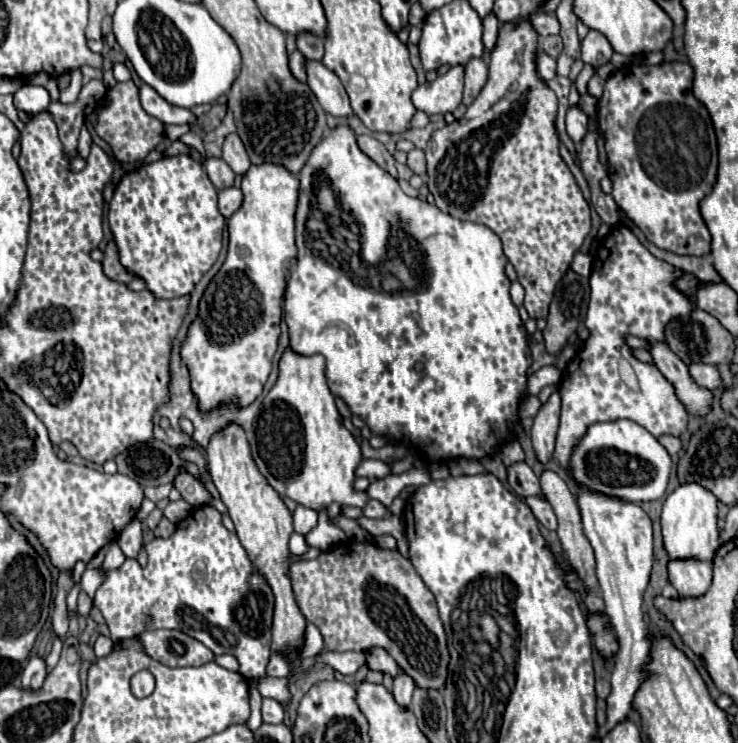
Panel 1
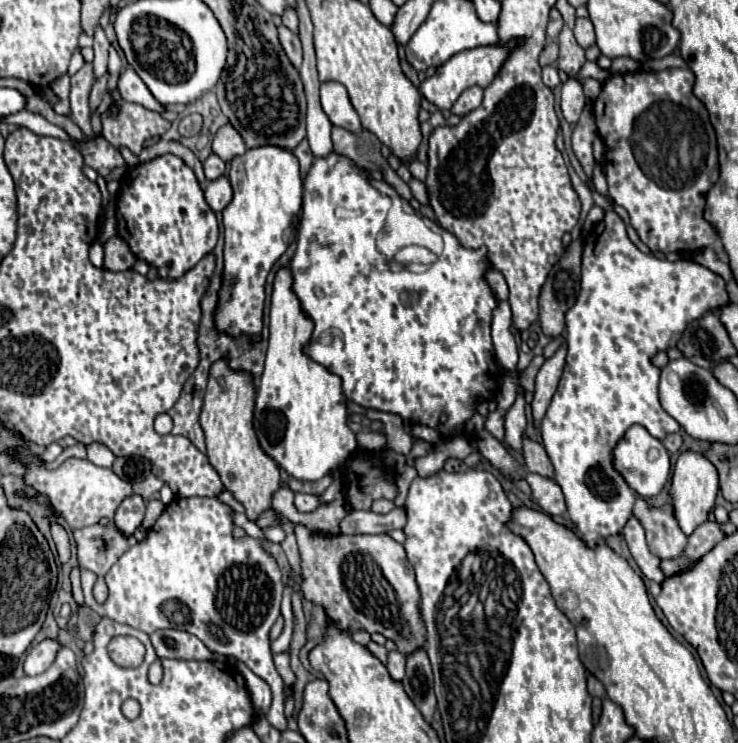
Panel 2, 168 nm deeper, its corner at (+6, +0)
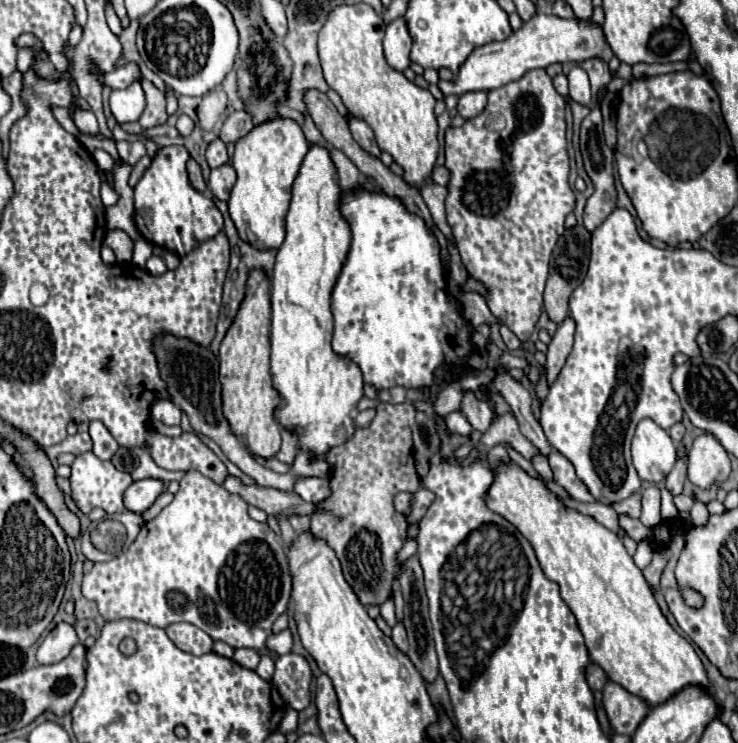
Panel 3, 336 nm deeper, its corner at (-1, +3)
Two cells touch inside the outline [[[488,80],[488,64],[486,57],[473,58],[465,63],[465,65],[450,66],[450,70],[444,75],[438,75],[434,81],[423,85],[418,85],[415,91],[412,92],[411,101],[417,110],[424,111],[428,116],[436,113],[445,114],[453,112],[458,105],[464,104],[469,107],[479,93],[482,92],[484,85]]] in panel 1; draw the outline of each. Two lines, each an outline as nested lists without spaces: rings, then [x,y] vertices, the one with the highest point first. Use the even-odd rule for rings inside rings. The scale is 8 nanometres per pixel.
[[[486,57],[473,58],[465,63],[465,77],[462,104],[469,107],[488,80],[488,64]]]
[[[453,65],[434,81],[418,85],[411,96],[414,107],[428,116],[453,112],[462,104],[464,77],[465,65]]]

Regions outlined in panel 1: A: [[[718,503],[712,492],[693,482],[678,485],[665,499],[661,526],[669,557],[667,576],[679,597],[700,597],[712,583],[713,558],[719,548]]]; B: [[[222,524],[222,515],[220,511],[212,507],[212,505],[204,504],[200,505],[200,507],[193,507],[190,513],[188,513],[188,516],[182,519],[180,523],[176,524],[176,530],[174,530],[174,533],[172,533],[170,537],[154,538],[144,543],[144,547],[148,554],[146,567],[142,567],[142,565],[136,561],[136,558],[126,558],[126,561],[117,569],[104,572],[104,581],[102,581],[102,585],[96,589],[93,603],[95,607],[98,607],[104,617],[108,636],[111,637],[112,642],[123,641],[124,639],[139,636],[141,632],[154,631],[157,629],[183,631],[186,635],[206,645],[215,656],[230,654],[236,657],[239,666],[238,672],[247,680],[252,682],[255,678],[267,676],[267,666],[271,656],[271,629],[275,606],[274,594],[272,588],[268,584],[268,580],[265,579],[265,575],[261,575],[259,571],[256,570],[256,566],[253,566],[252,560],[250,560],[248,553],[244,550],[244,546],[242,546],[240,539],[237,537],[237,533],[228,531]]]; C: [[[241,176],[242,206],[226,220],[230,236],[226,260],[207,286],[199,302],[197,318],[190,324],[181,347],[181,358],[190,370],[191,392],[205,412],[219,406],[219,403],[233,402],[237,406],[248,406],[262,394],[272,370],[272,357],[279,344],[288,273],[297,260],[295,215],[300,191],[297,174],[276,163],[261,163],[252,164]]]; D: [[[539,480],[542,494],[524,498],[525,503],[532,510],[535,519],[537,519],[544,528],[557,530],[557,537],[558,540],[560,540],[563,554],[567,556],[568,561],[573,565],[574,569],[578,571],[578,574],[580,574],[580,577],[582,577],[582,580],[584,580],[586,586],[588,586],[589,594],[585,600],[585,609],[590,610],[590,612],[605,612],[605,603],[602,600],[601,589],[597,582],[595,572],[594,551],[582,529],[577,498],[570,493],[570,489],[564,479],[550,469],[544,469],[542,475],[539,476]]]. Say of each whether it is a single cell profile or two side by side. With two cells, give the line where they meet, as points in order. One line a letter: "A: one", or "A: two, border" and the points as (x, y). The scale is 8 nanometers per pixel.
A: two, border (669, 559), (697, 557), (712, 562)
B: one
C: one
D: two, border (542, 493), (553, 510), (557, 529)

